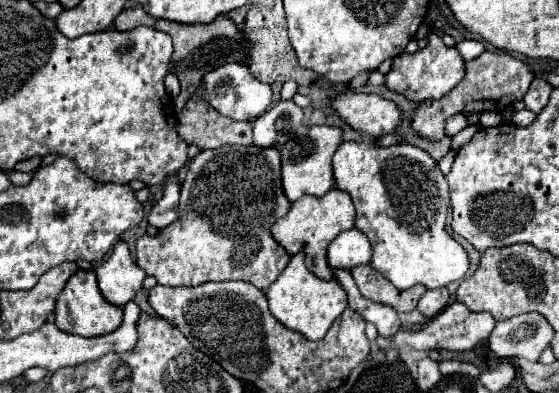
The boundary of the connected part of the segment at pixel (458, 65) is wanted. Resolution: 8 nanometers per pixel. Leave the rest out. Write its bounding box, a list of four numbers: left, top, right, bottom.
[386,29,466,101]

